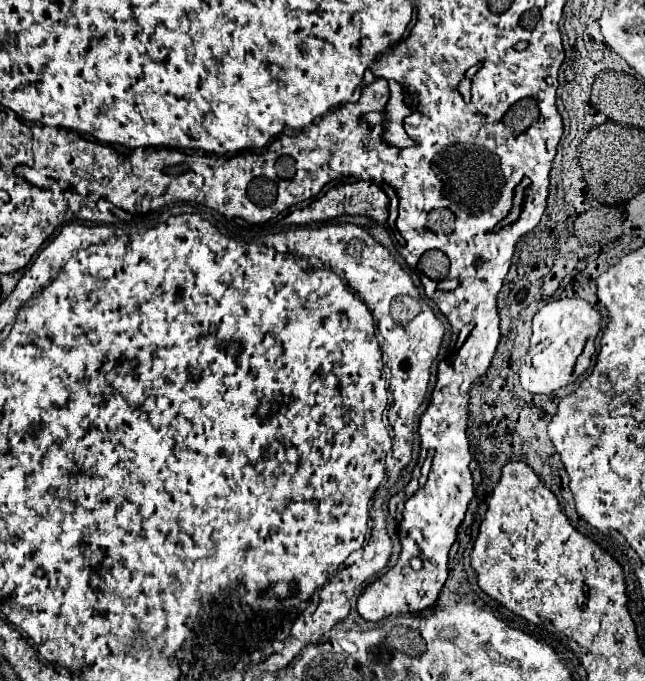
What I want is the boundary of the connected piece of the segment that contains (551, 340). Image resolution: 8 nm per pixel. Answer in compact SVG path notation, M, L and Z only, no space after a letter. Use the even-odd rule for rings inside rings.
M562 298L542 306L534 316L528 356L520 368L522 388L532 394L550 394L572 384L588 370L598 332L600 314L582 298Z

